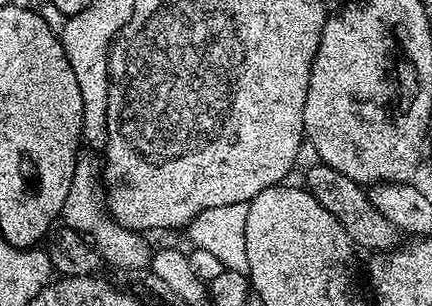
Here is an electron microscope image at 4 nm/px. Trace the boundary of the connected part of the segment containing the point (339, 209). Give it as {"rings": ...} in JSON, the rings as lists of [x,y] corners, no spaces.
{"rings":[[[315,162],[315,167],[310,167],[306,171],[305,190],[310,192],[340,225],[344,225],[344,233],[348,233],[351,243],[355,248],[366,250],[366,253],[377,253],[380,251],[392,251],[400,243],[400,232],[388,217],[383,217],[372,205],[367,188],[361,183],[352,181],[344,173],[332,169],[326,163]]]}

